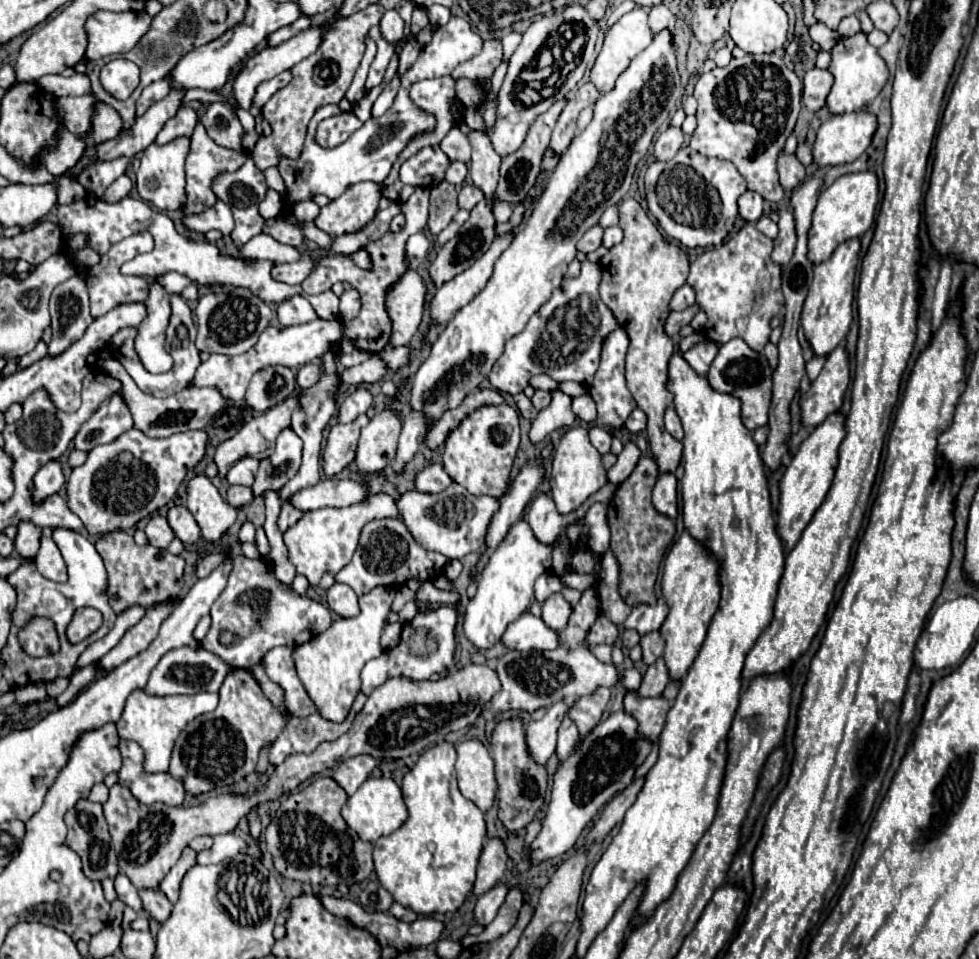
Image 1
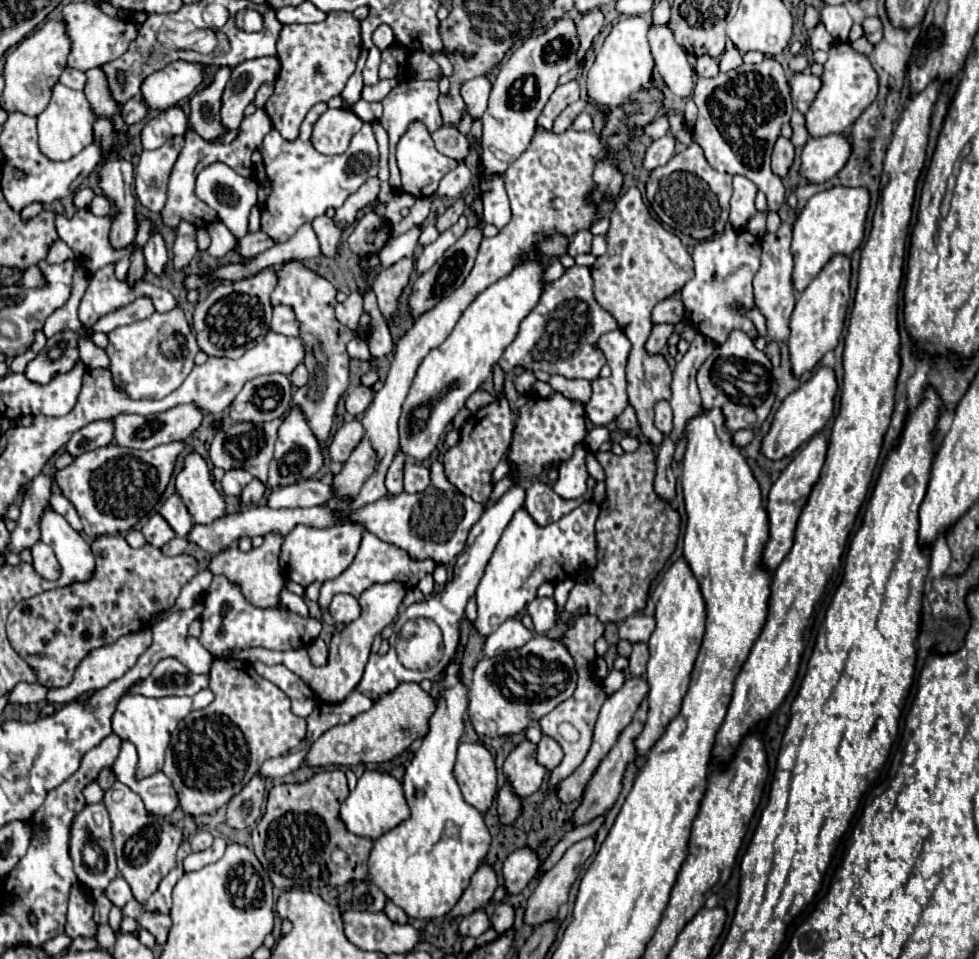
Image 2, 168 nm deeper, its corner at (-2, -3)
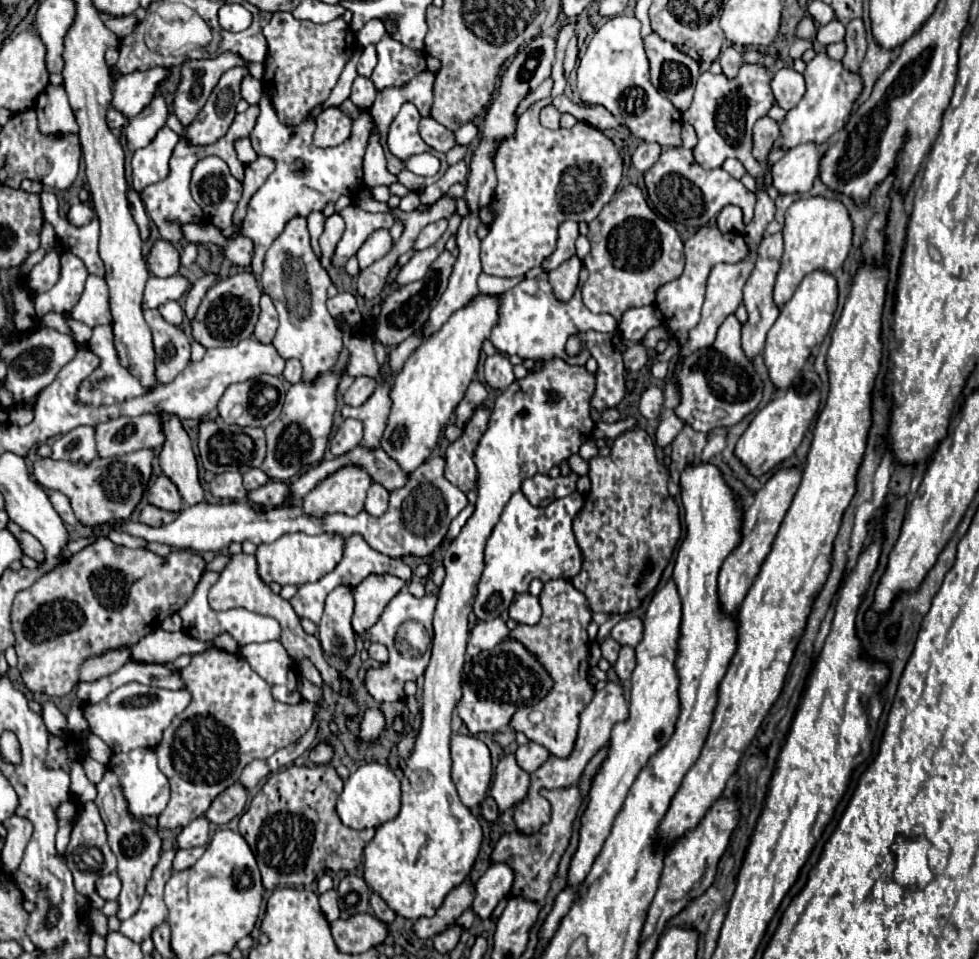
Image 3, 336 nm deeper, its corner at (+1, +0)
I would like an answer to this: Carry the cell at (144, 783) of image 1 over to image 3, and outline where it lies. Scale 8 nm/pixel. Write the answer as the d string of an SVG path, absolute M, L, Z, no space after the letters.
M139 748L139 750L131 750L131 752L119 752L111 756L109 762L111 772L117 774L123 794L129 802L129 812L135 818L145 818L145 816L159 816L167 802L169 802L169 782L167 776L157 768L157 756L153 748Z

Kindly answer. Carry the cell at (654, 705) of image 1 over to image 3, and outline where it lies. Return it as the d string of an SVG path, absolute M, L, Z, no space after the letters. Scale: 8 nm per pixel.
M579 782L567 786L567 788L559 788L559 790L551 790L547 792L547 798L553 806L553 816L551 822L541 826L537 834L523 834L523 832L511 832L511 834L503 834L501 840L495 844L493 848L493 862L505 862L515 870L515 884L511 894L513 896L523 896L535 902L543 902L543 898L547 896L551 878L555 876L557 868L559 868L559 860L565 854L569 840L573 836L573 822L577 820L579 808L581 808L581 790L579 790Z

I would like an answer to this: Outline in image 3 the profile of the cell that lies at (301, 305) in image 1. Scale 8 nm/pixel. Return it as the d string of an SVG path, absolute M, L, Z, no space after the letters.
M267 294L261 296L261 316L259 316L259 322L255 326L255 332L253 336L261 342L271 342L275 332L277 332L277 310L275 306L271 304L271 298Z

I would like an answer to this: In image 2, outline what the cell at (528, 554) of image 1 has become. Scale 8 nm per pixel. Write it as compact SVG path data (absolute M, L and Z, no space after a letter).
M592 501L582 503L572 513L544 527L536 525L536 521L524 507L518 509L510 519L508 527L504 529L476 589L478 619L474 625L478 633L486 637L486 633L494 633L494 629L498 629L502 621L524 611L528 601L536 597L536 589L542 583L560 583L568 577L574 579L584 569L594 569L596 519L598 519L598 505Z

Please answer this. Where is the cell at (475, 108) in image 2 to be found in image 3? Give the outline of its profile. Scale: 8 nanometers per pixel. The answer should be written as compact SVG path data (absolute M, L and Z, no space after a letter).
M467 122L467 126L461 126L455 136L457 136L457 144L469 144L475 136L477 136L477 124L475 122Z

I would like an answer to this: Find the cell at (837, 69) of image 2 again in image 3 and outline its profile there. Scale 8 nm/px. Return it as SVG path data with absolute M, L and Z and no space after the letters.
M819 52L803 72L807 92L801 98L801 102L791 108L781 124L781 136L775 142L775 146L793 148L803 142L815 142L823 144L829 140L835 132L839 132L851 114L851 108L857 100L857 96L863 90L863 80L859 74L851 74L851 70L843 70L843 64L839 60L833 60L827 56L827 52Z

